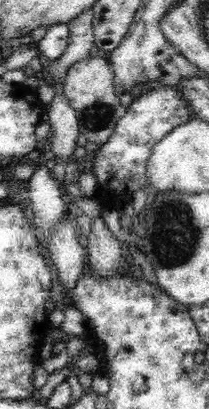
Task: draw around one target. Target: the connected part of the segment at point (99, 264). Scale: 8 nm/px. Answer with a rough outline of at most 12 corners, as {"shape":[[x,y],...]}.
{"shape":[[92,219],[86,266],[105,278],[121,269],[122,243]]}

